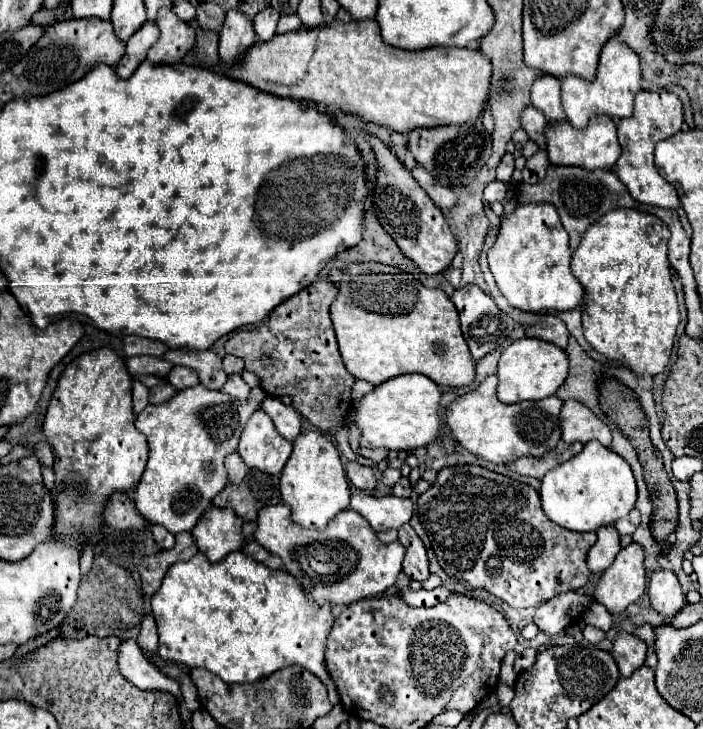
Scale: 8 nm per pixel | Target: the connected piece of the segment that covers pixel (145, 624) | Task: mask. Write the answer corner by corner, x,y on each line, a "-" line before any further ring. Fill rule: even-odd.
146,614
142,618
142,626
140,626
140,638
138,638
138,644
156,654
156,646
158,646
158,632
156,632
156,620
152,614

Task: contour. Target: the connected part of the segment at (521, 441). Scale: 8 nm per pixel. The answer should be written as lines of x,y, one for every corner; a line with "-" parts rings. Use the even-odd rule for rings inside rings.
488,376
476,390
458,396
446,408
446,424
456,442
470,454
494,464
510,464
518,456
542,456
554,450
562,438
560,410
562,400
550,396
538,402
502,404
496,398
496,376

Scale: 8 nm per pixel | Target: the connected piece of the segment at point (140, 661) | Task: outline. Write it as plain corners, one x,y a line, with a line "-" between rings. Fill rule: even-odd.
126,640
120,644
120,654
118,654
118,666
122,676
132,682
136,688
148,692
148,690
160,690
160,692
170,692
176,698
182,698
180,684
172,680
170,676
162,674
156,666
148,664
142,656
142,650
134,640

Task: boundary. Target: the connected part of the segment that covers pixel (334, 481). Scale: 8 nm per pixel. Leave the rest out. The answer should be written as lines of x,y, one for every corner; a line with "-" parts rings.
302,432
294,440
292,456
280,476
280,496
292,508
292,520
310,530
324,530
338,512
350,506
350,484
340,454
322,432

